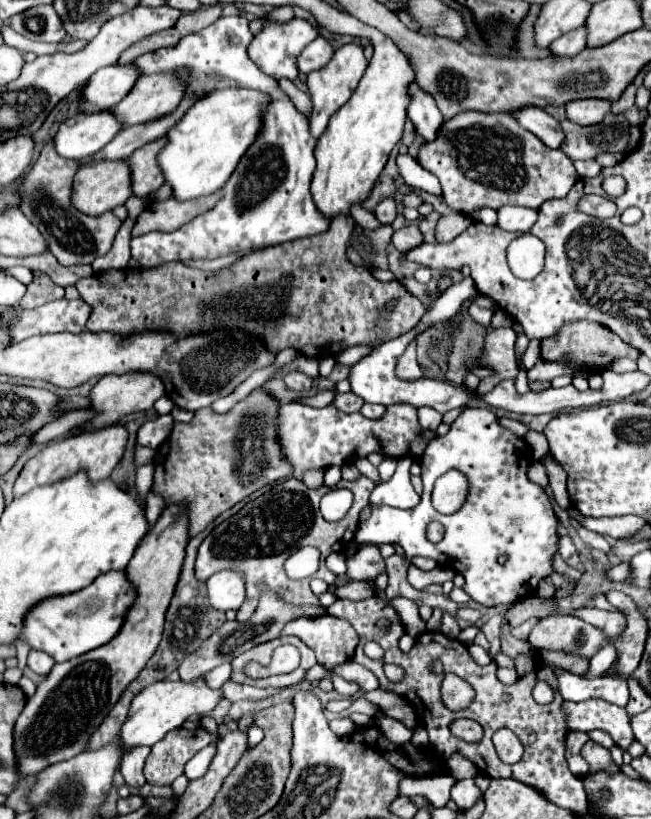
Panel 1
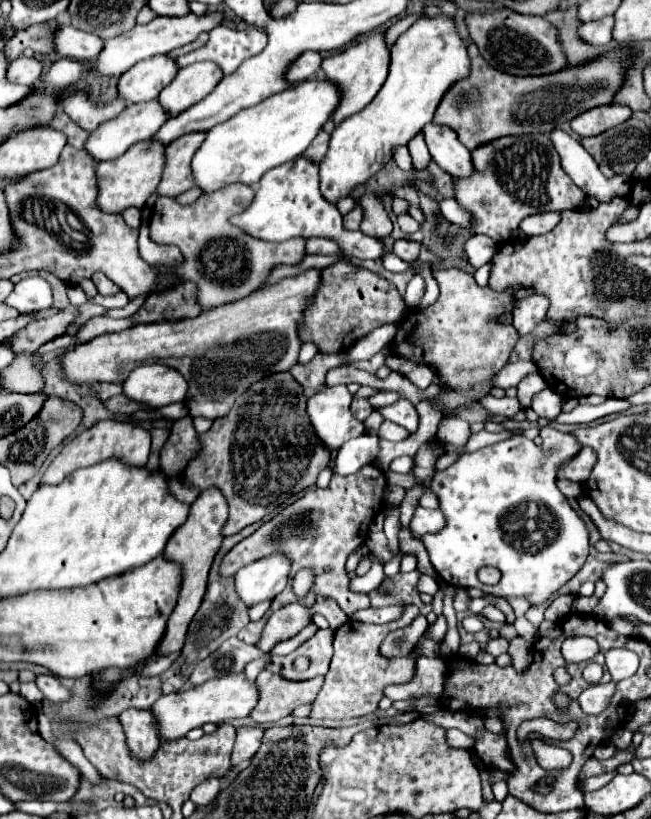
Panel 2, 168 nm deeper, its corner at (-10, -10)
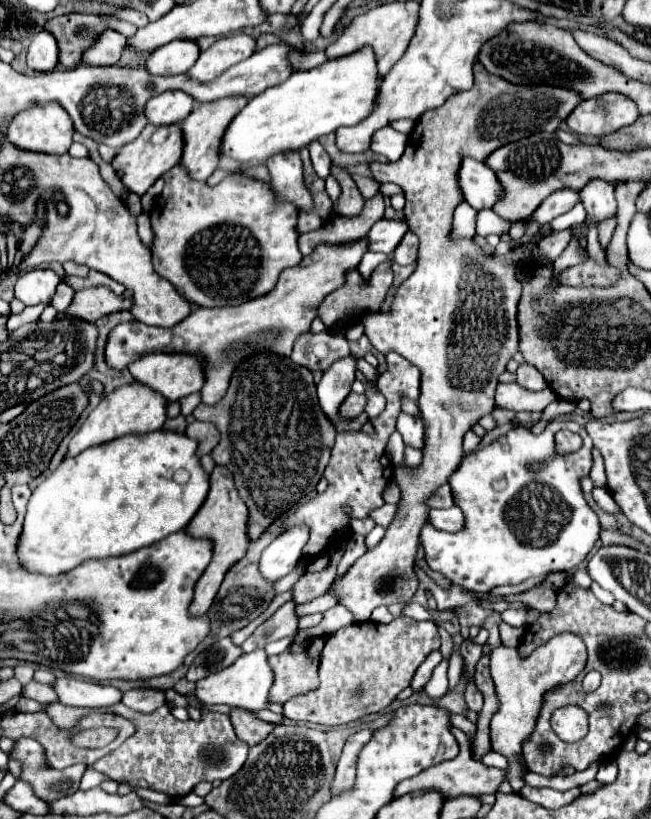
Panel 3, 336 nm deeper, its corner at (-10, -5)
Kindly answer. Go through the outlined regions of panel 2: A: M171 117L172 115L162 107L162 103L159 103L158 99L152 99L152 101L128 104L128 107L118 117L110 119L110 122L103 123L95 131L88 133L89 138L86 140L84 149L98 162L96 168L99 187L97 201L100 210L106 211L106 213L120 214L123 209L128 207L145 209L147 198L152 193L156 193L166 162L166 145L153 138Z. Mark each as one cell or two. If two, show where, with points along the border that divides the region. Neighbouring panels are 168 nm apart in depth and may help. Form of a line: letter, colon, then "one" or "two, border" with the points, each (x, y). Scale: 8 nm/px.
A: two, border (152, 139), (135, 142), (120, 155), (98, 162)

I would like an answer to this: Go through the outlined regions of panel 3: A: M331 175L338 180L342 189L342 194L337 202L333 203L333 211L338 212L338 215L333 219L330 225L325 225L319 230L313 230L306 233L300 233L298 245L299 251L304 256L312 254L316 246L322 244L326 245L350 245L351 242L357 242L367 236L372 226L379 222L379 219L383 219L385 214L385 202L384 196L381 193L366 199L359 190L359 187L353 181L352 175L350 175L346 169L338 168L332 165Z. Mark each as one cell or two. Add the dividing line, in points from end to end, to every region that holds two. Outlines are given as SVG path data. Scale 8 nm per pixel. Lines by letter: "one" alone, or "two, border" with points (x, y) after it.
A: two, border (366, 199), (363, 209), (359, 213), (352, 216), (338, 215)

